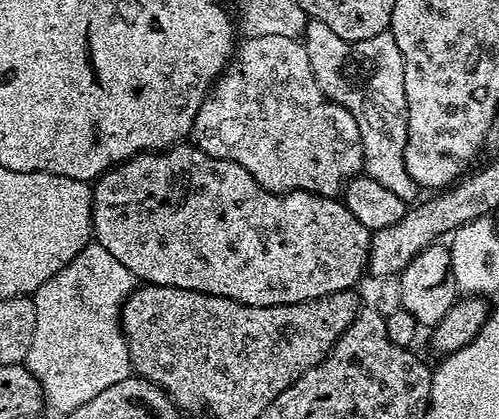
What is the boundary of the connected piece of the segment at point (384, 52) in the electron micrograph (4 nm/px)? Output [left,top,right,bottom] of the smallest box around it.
[302,20,418,202]

